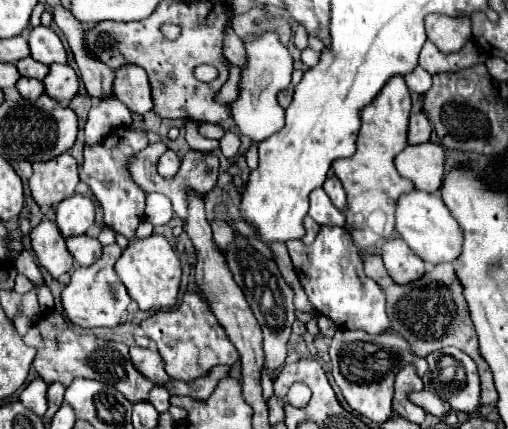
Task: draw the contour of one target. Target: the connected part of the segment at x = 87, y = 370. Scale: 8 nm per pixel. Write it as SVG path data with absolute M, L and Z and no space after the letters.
M44 311L40 321L36 325L32 325L28 335L24 337L24 343L38 351L38 355L34 359L34 369L46 383L58 381L64 387L68 387L72 383L72 379L76 379L76 377L96 379L96 381L104 381L104 383L116 387L130 403L148 401L150 389L156 387L132 365L126 345L114 343L114 341L104 341L100 337L92 339L88 335L78 335L74 329L68 327L68 323L64 321L64 317L60 313L46 315L46 311Z

